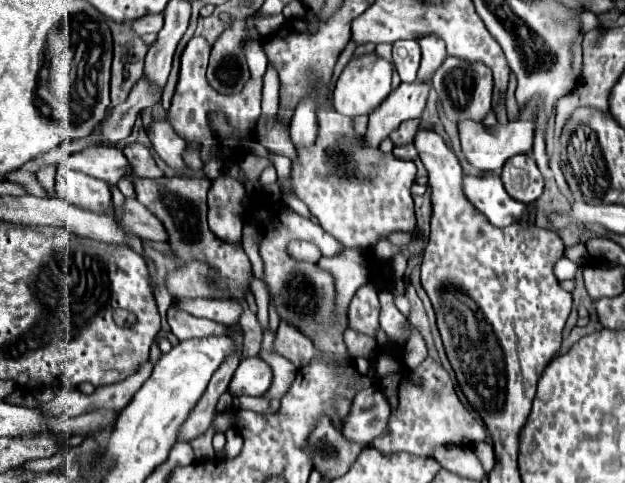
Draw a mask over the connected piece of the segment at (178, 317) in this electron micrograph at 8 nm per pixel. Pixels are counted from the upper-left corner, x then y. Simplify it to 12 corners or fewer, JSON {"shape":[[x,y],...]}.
{"shape":[[183,310],[167,316],[179,340],[223,336],[227,326]]}

